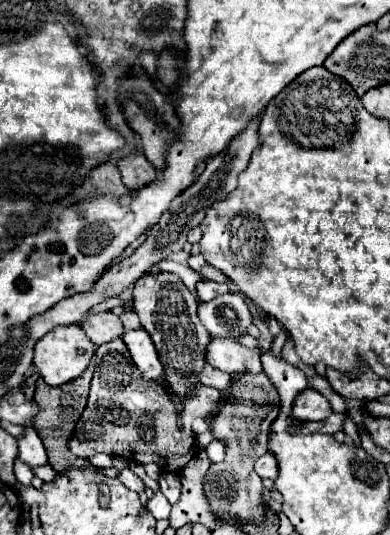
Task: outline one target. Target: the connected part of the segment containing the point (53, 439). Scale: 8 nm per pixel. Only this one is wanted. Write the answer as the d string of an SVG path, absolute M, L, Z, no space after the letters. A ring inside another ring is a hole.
M89 364L89 368L85 370L85 376L79 376L77 380L73 380L73 384L63 384L61 388L47 386L41 378L37 380L35 402L39 406L39 414L37 414L37 420L33 422L33 428L37 430L39 438L43 440L45 450L49 454L49 464L51 464L51 468L55 472L61 472L61 442L67 442L67 438L73 436L77 420L83 414L83 408L85 408L85 402L87 402L87 394L89 394L91 376L93 376L93 364Z

